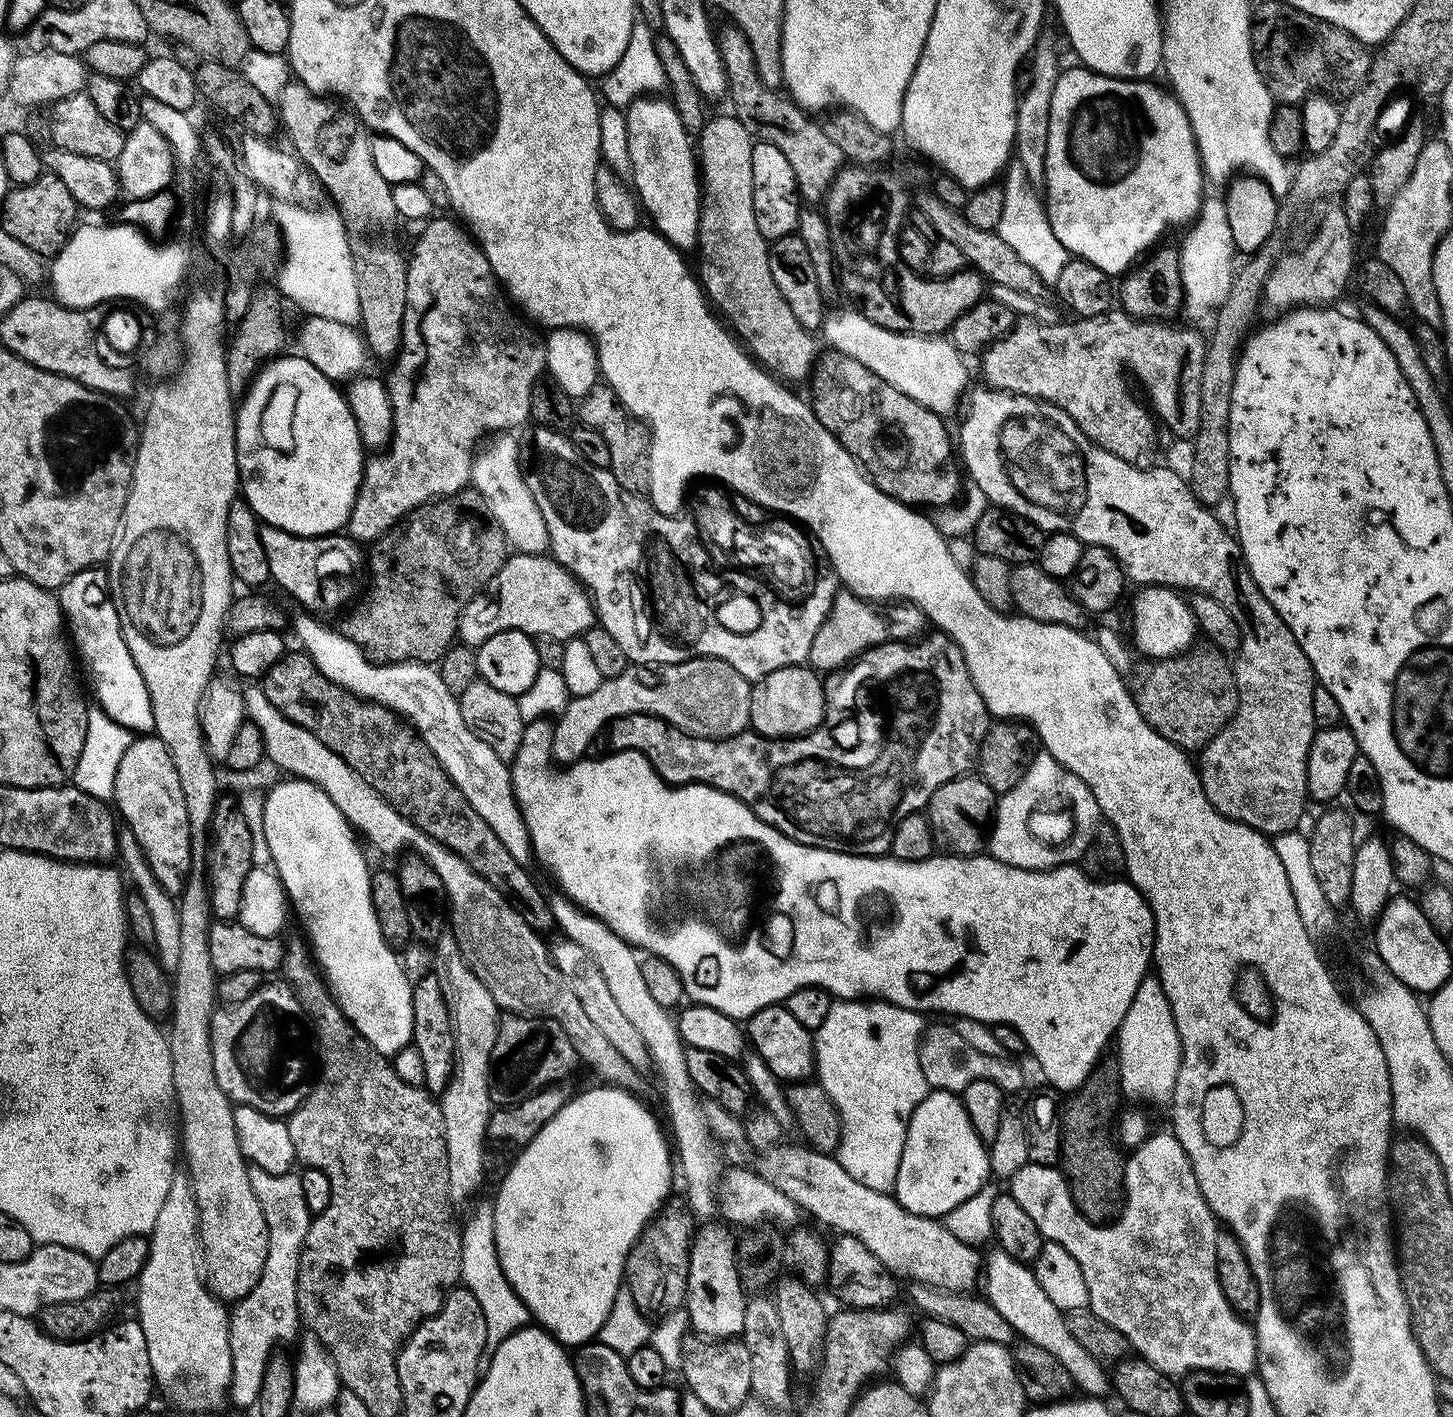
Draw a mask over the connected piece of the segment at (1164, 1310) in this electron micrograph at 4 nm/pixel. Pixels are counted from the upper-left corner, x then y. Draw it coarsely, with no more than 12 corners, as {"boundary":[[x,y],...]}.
{"boundary":[[1171,1131],[1120,1228],[1059,1167],[1011,1194],[1074,1254],[1093,1314],[1169,1378],[1258,1368],[1216,1216]]}

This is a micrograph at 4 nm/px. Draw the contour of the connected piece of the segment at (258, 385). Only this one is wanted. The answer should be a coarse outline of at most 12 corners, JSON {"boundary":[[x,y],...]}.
{"boundary":[[305,356],[236,410],[242,498],[295,536],[352,517],[366,449]]}

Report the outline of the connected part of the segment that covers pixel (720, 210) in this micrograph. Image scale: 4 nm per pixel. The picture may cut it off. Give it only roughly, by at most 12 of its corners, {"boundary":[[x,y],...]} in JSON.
{"boundary":[[698,133],[698,279],[761,365],[807,381],[815,335],[770,274],[753,136]]}

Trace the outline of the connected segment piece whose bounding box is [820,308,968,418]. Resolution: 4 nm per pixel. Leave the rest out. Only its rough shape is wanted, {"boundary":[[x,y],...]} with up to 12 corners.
{"boundary":[[827,313],[828,346],[942,418],[968,382],[942,336]]}

